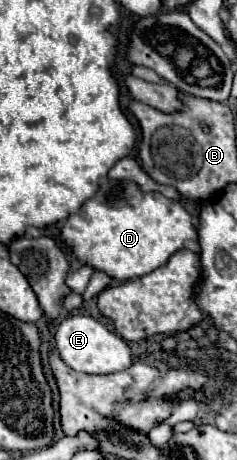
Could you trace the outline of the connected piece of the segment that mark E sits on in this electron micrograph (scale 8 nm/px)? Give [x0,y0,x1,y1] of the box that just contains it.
[54,315,134,375]

